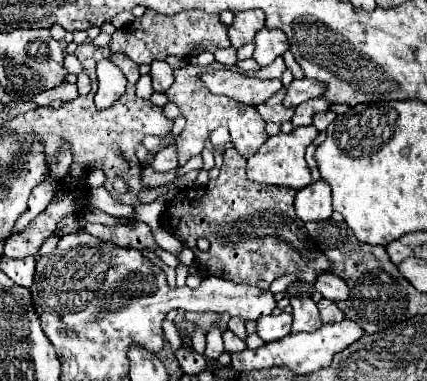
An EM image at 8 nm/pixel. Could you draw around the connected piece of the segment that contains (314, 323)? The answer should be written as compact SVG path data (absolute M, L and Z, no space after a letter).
M295 280L293 284L297 284L299 294L291 296L289 292L285 292L287 298L291 300L291 306L293 306L293 332L313 332L313 330L317 330L323 324L321 318L319 318L317 304L307 294L305 282Z

